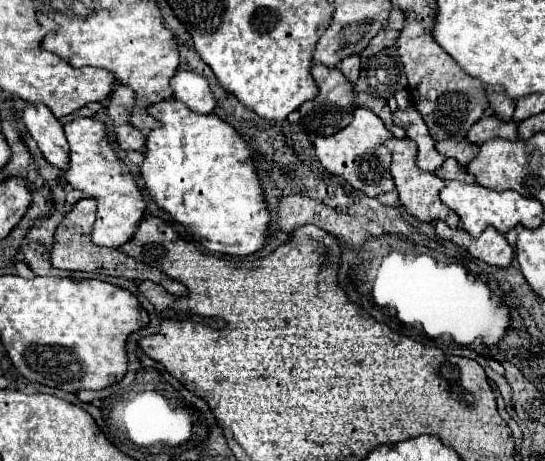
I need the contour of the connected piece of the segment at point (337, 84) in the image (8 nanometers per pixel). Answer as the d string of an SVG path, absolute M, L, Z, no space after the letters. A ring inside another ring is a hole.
M313 65L313 77L315 83L319 87L319 95L313 101L307 101L299 107L301 111L301 125L307 131L309 139L315 141L317 137L325 137L325 135L333 135L337 131L341 131L343 127L347 127L353 119L355 113L355 91L353 91L353 83L347 81L345 75L341 75L337 71L337 67L323 67L323 65Z

